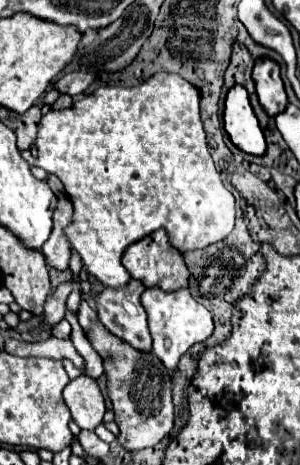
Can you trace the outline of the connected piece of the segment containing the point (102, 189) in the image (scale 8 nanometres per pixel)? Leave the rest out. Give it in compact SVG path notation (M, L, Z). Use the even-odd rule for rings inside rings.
M155 72L149 80L145 80L143 84L137 84L132 88L124 88L121 86L99 86L89 96L85 96L83 100L79 102L73 102L71 108L67 110L49 110L43 118L41 118L41 126L39 126L39 136L37 136L37 142L35 142L39 154L37 158L33 158L29 154L29 150L25 150L21 156L29 162L29 166L39 166L43 168L45 172L49 174L55 174L63 188L65 188L65 194L67 198L71 200L73 204L73 222L65 228L65 236L71 244L73 250L79 252L81 260L83 260L83 266L89 274L93 274L103 286L111 286L111 288L121 288L123 284L129 282L129 272L121 266L121 256L125 252L125 248L141 238L145 238L147 234L163 228L169 236L169 244L185 254L189 250L199 250L199 248L207 248L209 244L215 244L215 242L221 242L223 238L227 238L227 234L233 230L233 224L235 224L235 198L233 194L223 186L221 178L219 178L219 172L215 170L215 164L213 164L213 158L209 154L209 148L207 148L207 140L205 140L205 130L203 130L203 124L201 124L201 116L199 116L199 92L193 84L189 84L187 80L183 80L181 76L177 74L171 74L171 72Z

